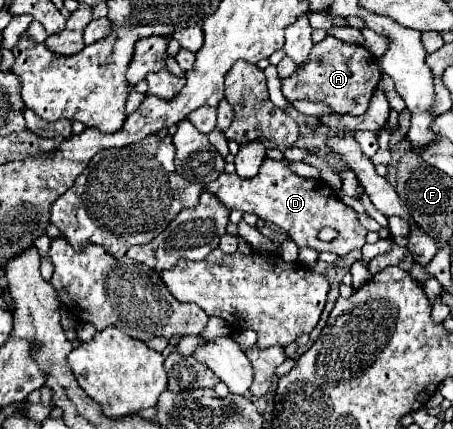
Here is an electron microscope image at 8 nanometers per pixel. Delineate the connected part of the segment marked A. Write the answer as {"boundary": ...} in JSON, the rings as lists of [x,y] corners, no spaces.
{"boundary":[[[332,35],[316,43],[300,71],[282,81],[282,93],[288,101],[322,101],[336,113],[364,115],[380,81],[376,57],[362,45],[344,43]]]}

